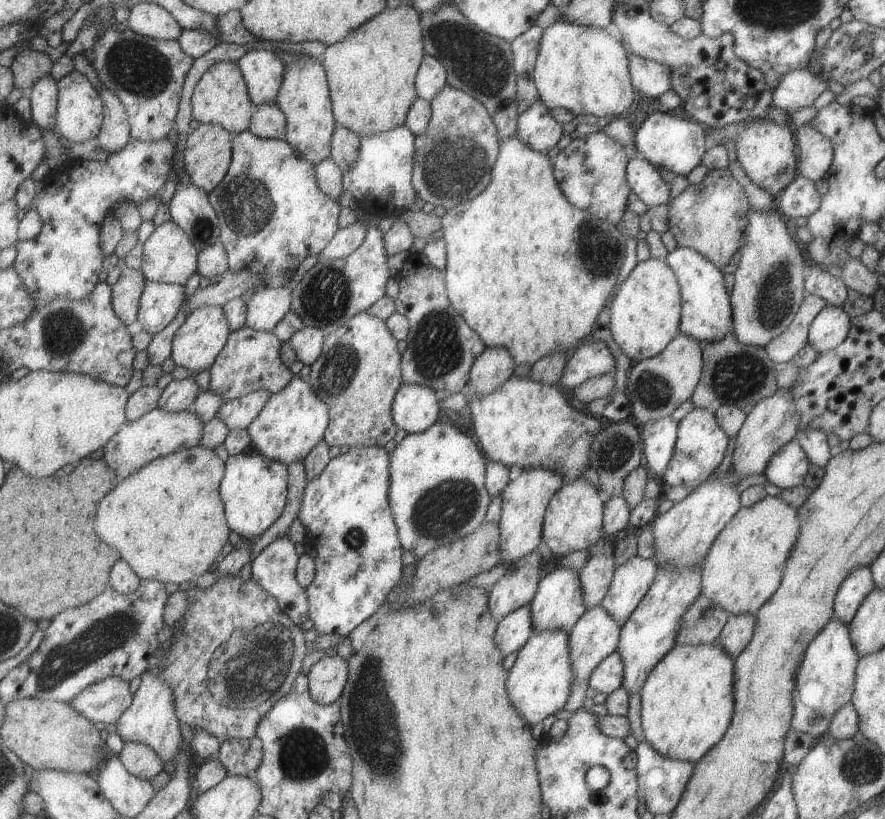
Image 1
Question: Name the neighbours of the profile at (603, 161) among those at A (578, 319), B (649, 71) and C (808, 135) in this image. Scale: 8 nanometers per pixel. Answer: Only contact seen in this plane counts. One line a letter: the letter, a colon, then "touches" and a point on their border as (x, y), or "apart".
A: touches (575, 205)
B: apart
C: apart

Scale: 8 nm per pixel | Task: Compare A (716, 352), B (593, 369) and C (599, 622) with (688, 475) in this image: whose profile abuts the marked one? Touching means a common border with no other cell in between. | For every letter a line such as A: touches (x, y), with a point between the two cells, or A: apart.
A: touches (704, 409)
B: apart
C: apart

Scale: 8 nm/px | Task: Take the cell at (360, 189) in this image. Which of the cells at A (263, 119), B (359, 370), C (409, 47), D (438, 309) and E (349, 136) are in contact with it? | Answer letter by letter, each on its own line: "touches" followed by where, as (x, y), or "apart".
A: apart
B: apart
C: touches (382, 131)
D: apart
E: touches (356, 157)

